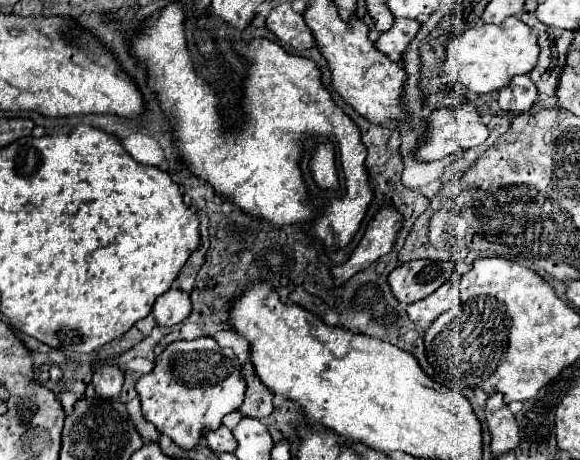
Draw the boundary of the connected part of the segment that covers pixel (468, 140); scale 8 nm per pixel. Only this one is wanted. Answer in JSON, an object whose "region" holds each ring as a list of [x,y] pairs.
{"region":[[[461,104],[457,108],[439,108],[427,118],[427,122],[429,122],[427,138],[421,142],[421,146],[415,152],[419,160],[439,160],[453,154],[461,146],[473,148],[473,146],[483,144],[489,138],[489,128],[481,120],[481,114],[473,104]]]}

